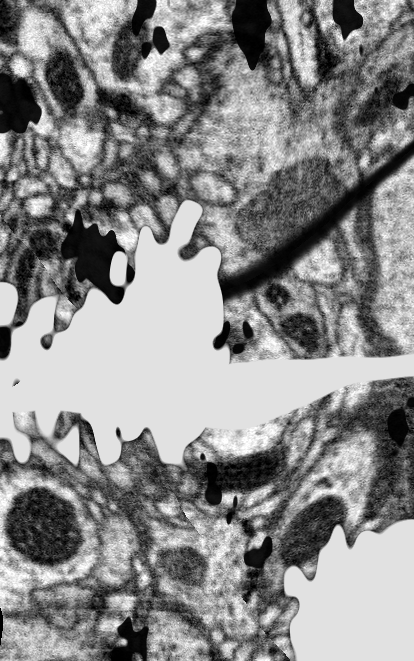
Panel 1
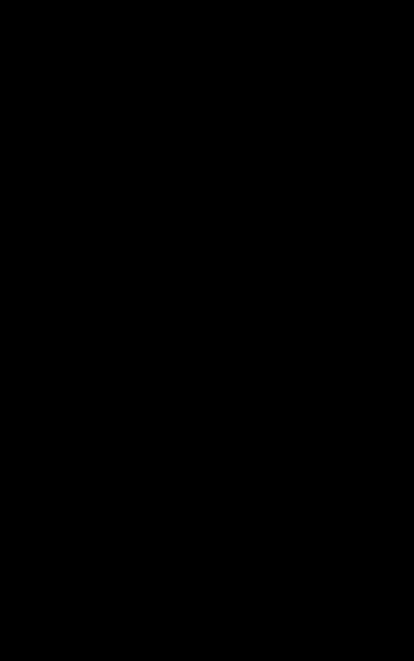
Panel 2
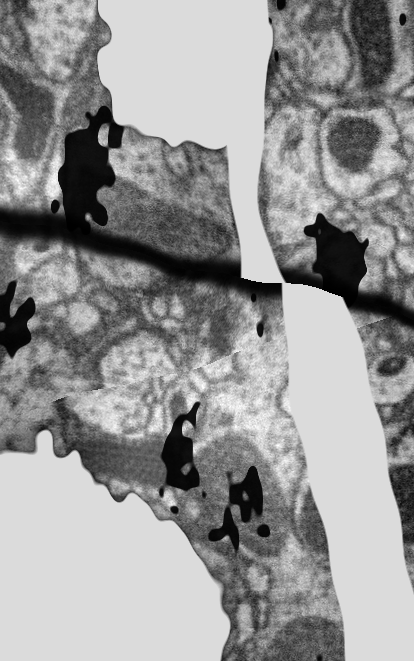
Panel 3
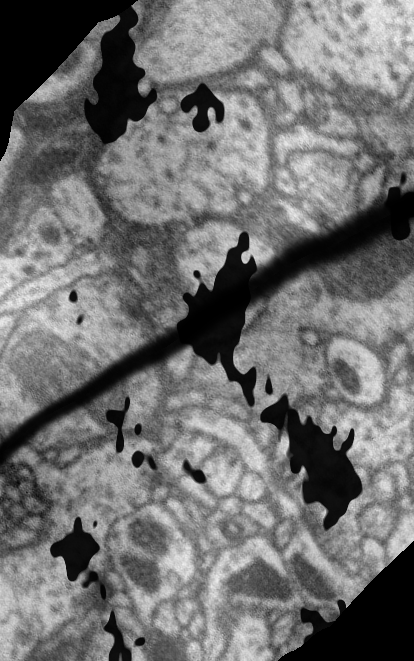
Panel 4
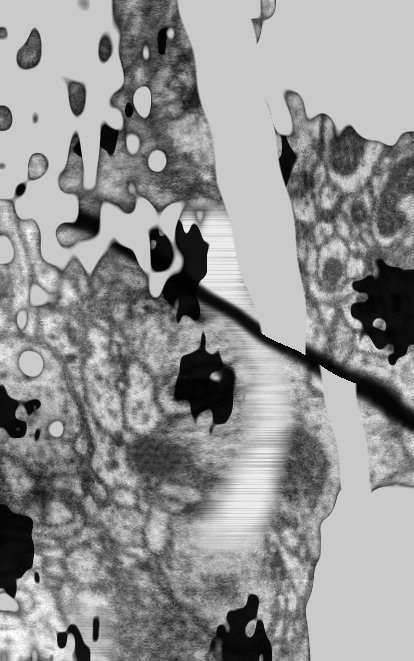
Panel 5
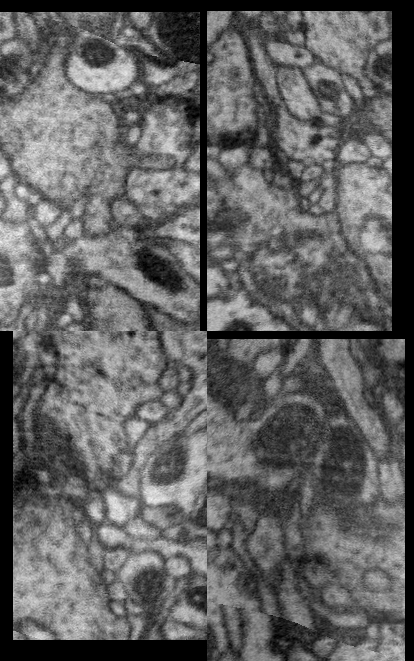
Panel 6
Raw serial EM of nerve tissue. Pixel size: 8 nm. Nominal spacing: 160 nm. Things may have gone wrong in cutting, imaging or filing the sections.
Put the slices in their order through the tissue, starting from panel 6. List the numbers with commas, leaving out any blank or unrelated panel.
6, 5, 4, 3, 1

